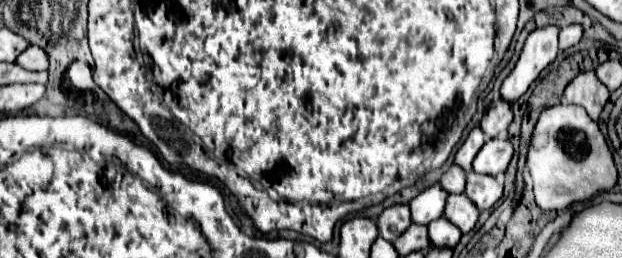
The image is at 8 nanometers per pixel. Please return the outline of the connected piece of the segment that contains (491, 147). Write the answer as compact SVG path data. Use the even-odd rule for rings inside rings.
M494 137L484 143L480 153L474 159L474 171L484 175L498 175L506 171L514 155L514 145L508 137Z

